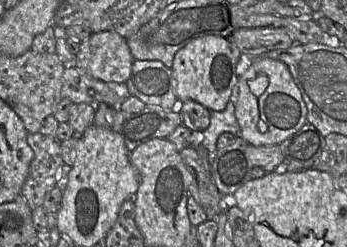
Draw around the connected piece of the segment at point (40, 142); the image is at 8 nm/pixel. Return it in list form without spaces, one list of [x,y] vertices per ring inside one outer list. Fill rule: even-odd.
[[[39,132],[28,133],[27,143],[33,150],[34,157],[20,195],[33,211],[42,206],[45,195],[56,186],[64,161],[61,157],[60,142],[55,137]]]

